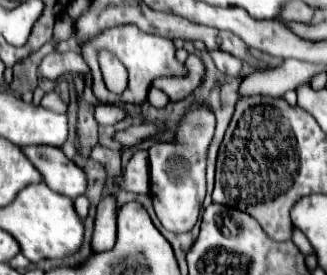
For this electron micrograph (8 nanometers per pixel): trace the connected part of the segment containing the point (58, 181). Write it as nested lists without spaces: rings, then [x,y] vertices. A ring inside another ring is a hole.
[[[25,146],[23,152],[31,162],[35,162],[35,168],[43,174],[45,184],[63,196],[69,196],[75,200],[77,196],[83,196],[87,192],[87,176],[85,172],[75,166],[61,148],[55,146]]]

